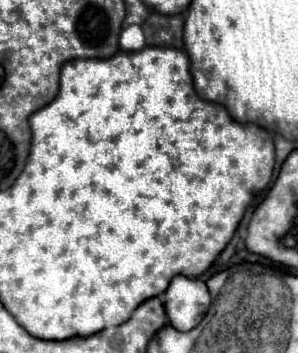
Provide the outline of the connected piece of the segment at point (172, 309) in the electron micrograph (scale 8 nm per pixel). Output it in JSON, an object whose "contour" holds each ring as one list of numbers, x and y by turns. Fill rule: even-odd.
{"contour":[[177,275,169,289,161,295,169,323,177,331,191,331,199,325,211,305,207,285,199,279]]}

